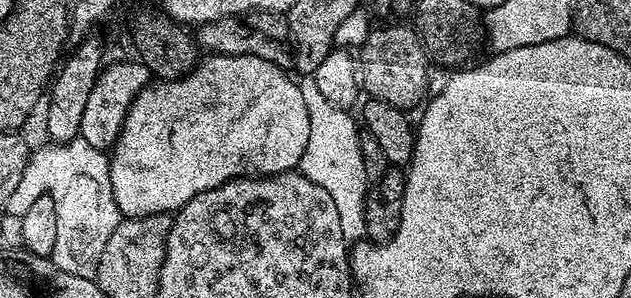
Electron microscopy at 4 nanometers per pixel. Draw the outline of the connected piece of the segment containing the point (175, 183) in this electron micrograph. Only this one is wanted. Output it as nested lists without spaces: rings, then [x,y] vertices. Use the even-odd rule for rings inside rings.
[[[220,52],[209,56],[209,59],[198,61],[196,66],[185,77],[173,81],[158,81],[155,85],[146,85],[145,89],[134,98],[125,113],[125,122],[117,133],[117,141],[111,147],[109,158],[109,175],[111,188],[115,192],[115,204],[122,215],[127,218],[142,218],[148,214],[163,214],[176,212],[185,202],[189,202],[199,192],[215,188],[233,178],[242,176],[264,176],[266,174],[284,174],[286,170],[297,170],[301,165],[301,157],[307,148],[307,140],[311,136],[311,124],[307,116],[307,104],[302,87],[297,87],[283,71],[277,67],[276,61],[259,58],[252,53],[222,54]]]

